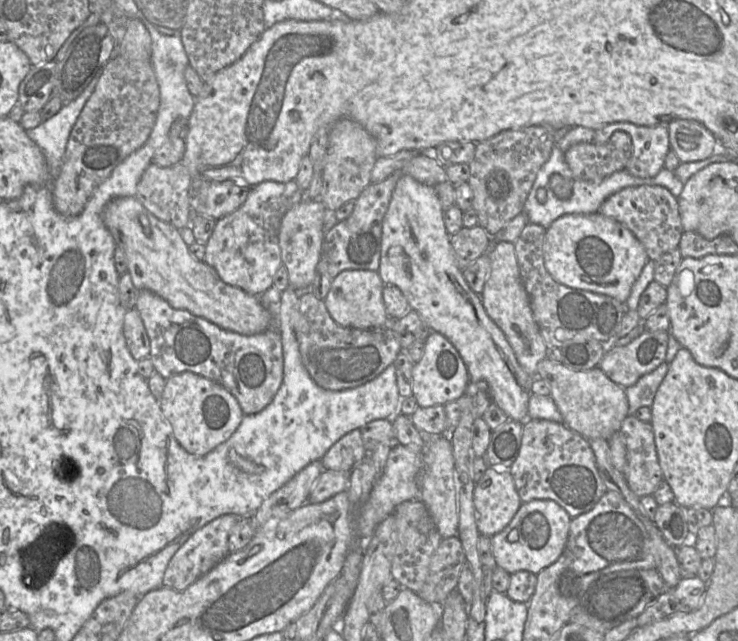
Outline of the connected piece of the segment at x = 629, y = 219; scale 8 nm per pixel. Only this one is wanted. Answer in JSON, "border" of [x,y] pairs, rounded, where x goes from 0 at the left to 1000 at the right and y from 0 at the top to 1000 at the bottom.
{"border":[[[867,289],[848,292],[825,306],[813,320],[810,332],[835,343],[854,359],[873,384],[879,407],[888,409],[901,395],[920,388],[927,359],[919,309],[897,290]]]}

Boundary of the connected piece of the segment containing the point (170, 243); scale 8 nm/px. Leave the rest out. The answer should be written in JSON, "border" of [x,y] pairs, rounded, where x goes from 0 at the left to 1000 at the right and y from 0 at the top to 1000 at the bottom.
{"border":[[[161,307],[141,324],[138,343],[172,401],[173,426],[186,452],[202,452],[237,482],[251,482],[301,513],[344,523],[363,513],[370,490],[350,462],[304,441],[290,418],[264,404],[244,360],[203,332],[183,307]]]}

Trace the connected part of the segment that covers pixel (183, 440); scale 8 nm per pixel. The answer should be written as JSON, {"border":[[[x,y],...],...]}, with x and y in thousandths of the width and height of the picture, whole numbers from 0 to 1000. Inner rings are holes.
{"border":[[[256,579],[226,590],[215,632],[241,693],[267,713],[278,711],[308,690],[331,651],[321,622],[305,604]]]}

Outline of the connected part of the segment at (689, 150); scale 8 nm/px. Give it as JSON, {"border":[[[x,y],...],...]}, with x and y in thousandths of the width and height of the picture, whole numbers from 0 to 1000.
{"border":[[[916,186],[902,198],[908,232],[924,254],[955,250],[973,232],[966,209],[944,189]]]}

